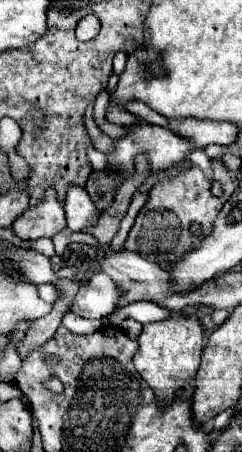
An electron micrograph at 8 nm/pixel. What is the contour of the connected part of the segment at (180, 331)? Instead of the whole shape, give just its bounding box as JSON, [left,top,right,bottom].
[133,313,205,403]

